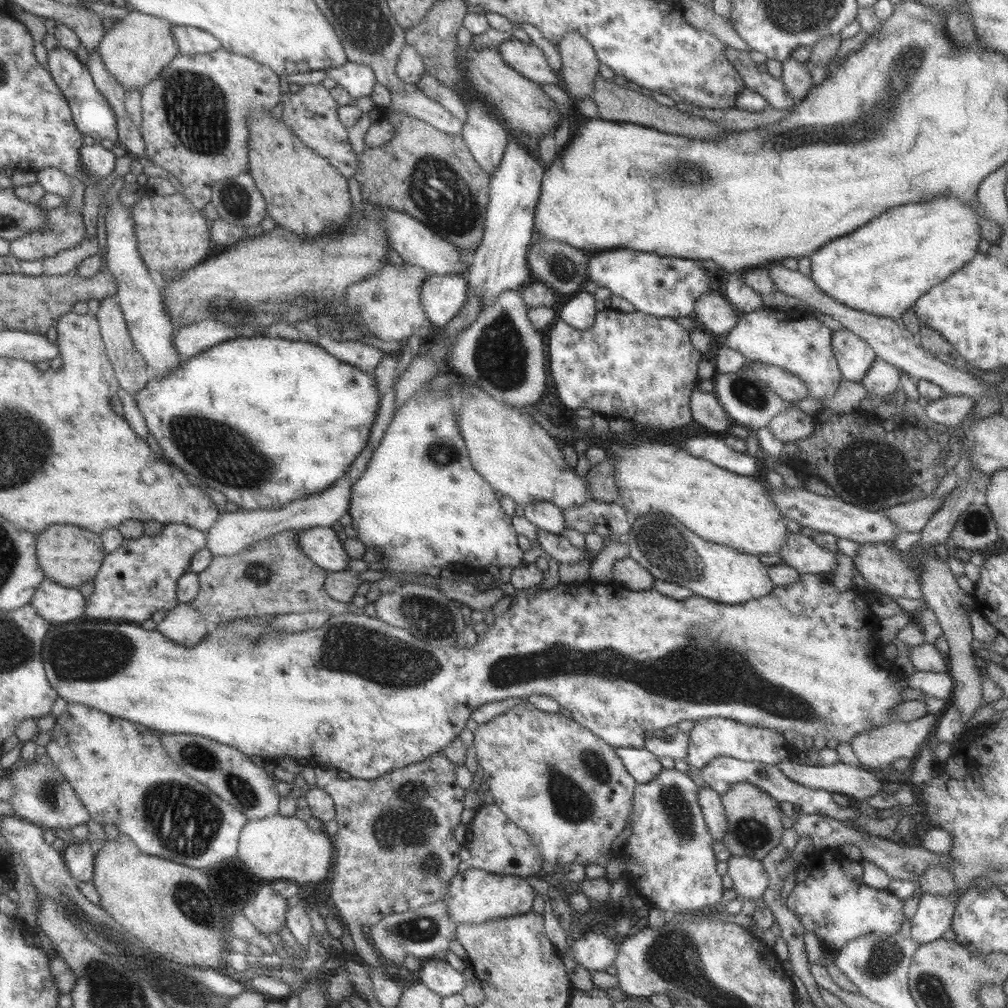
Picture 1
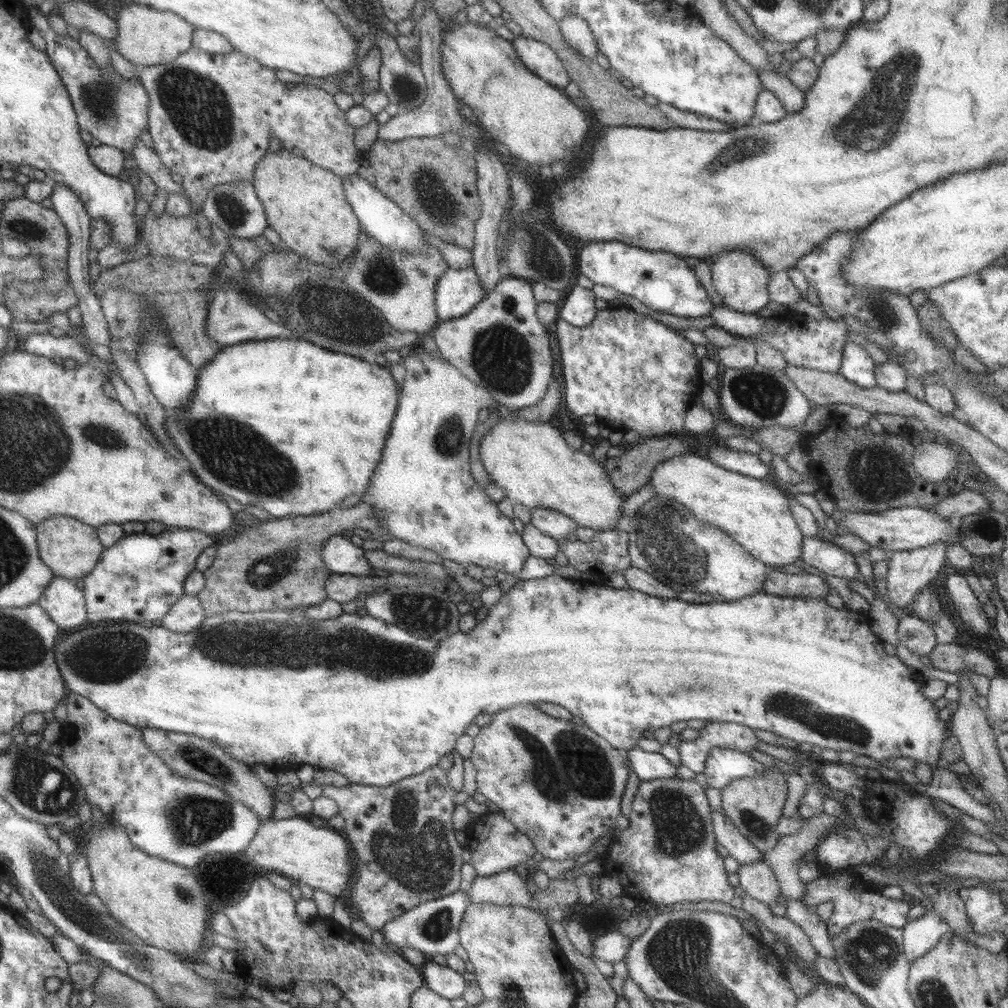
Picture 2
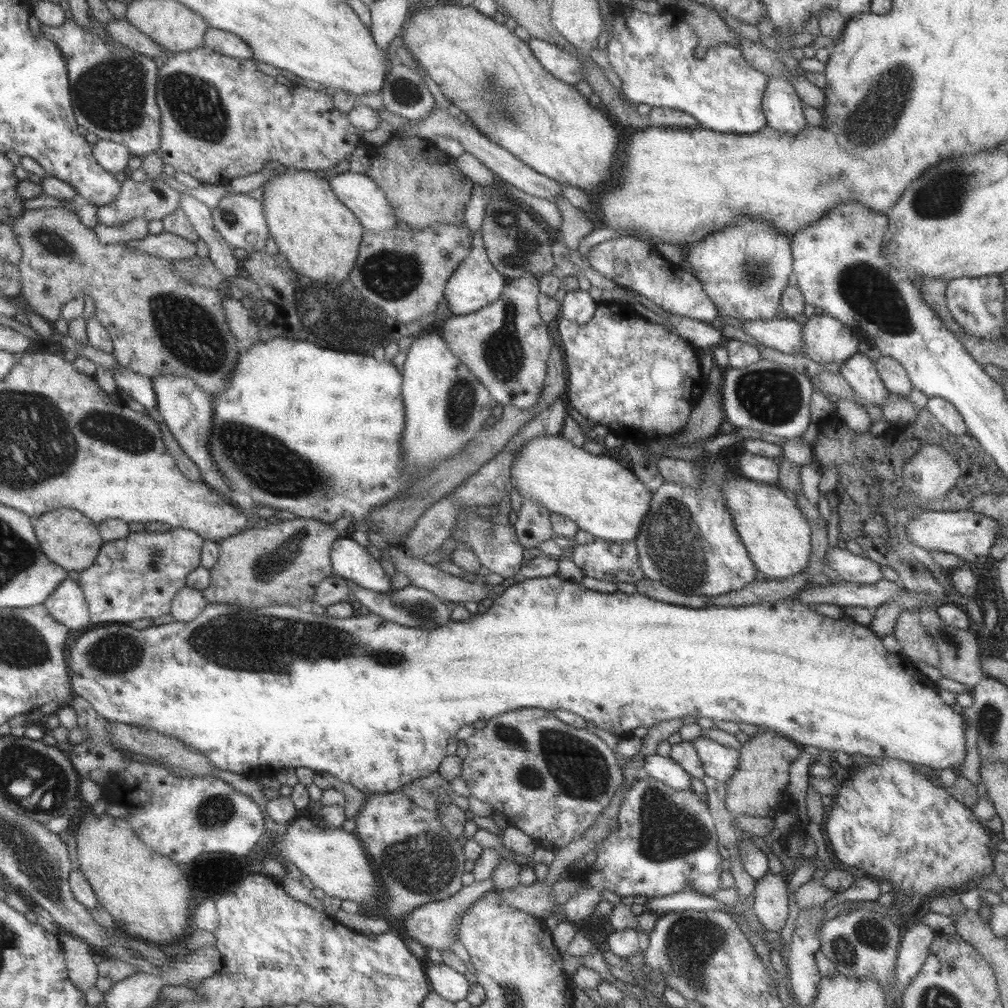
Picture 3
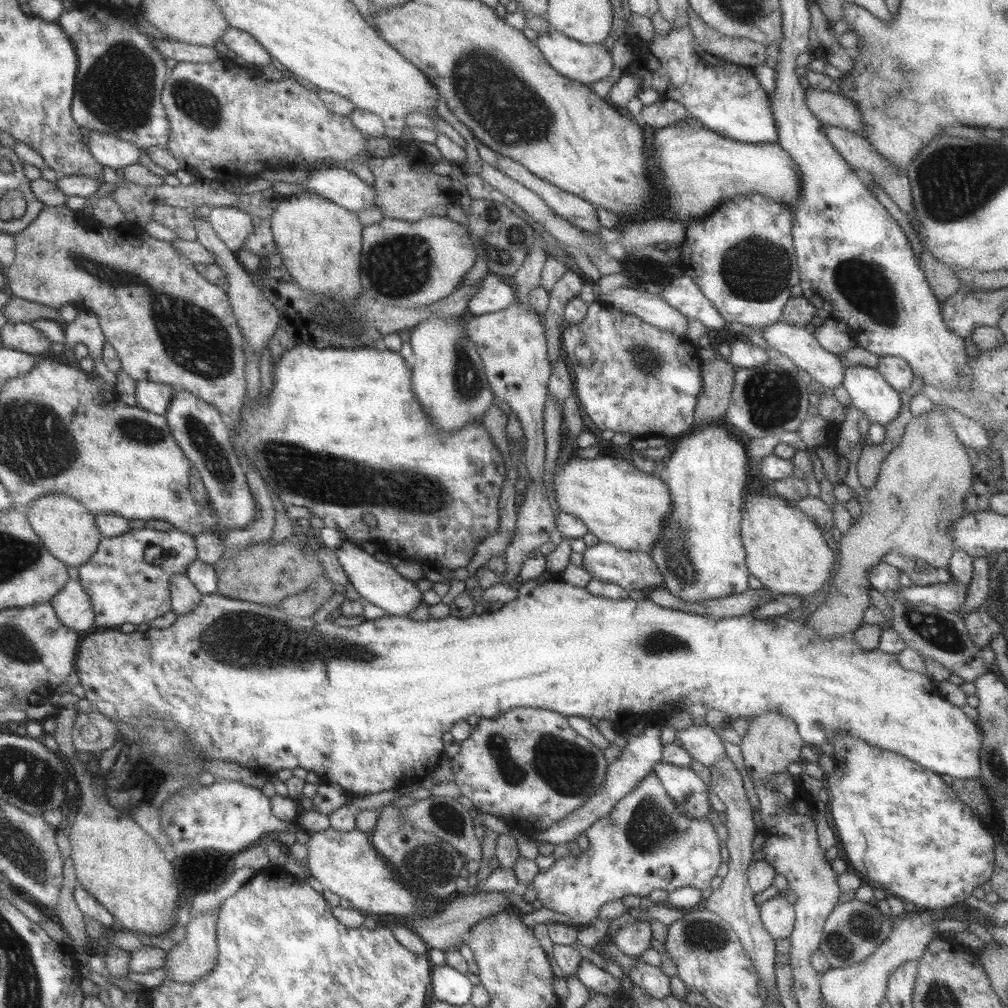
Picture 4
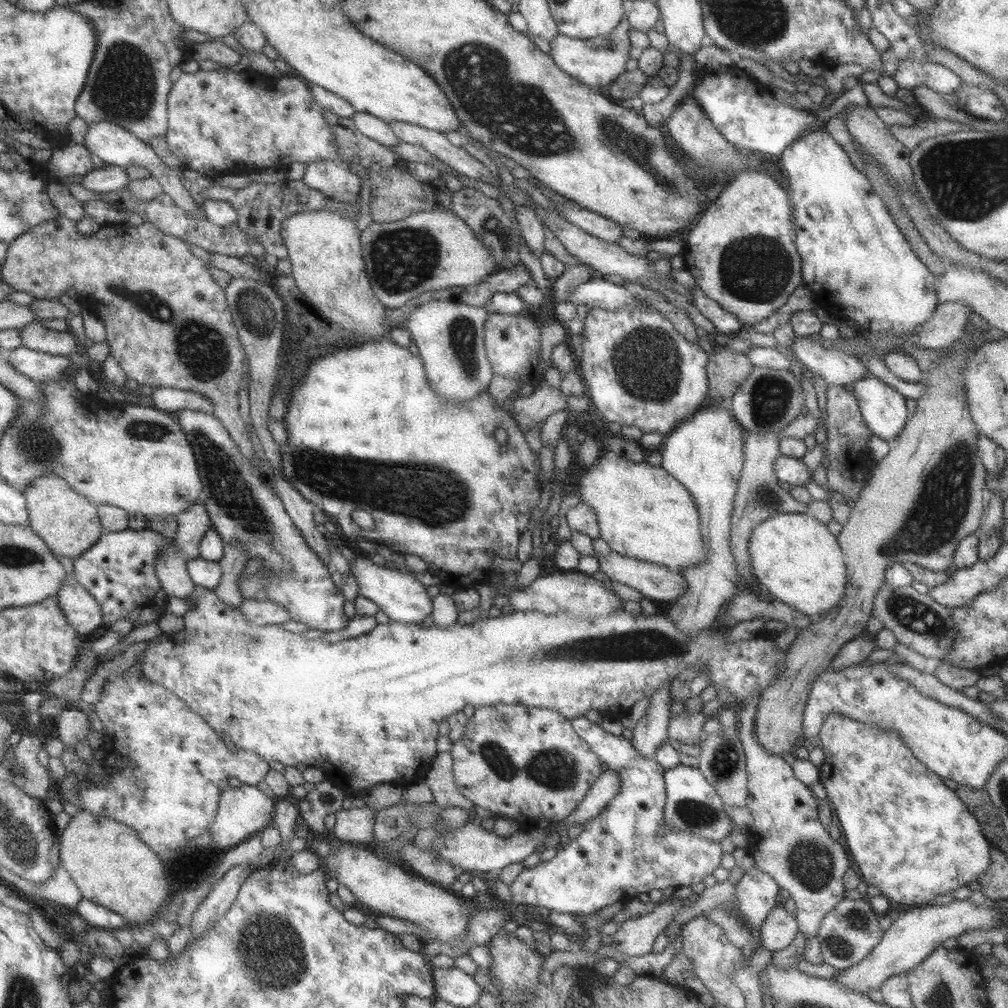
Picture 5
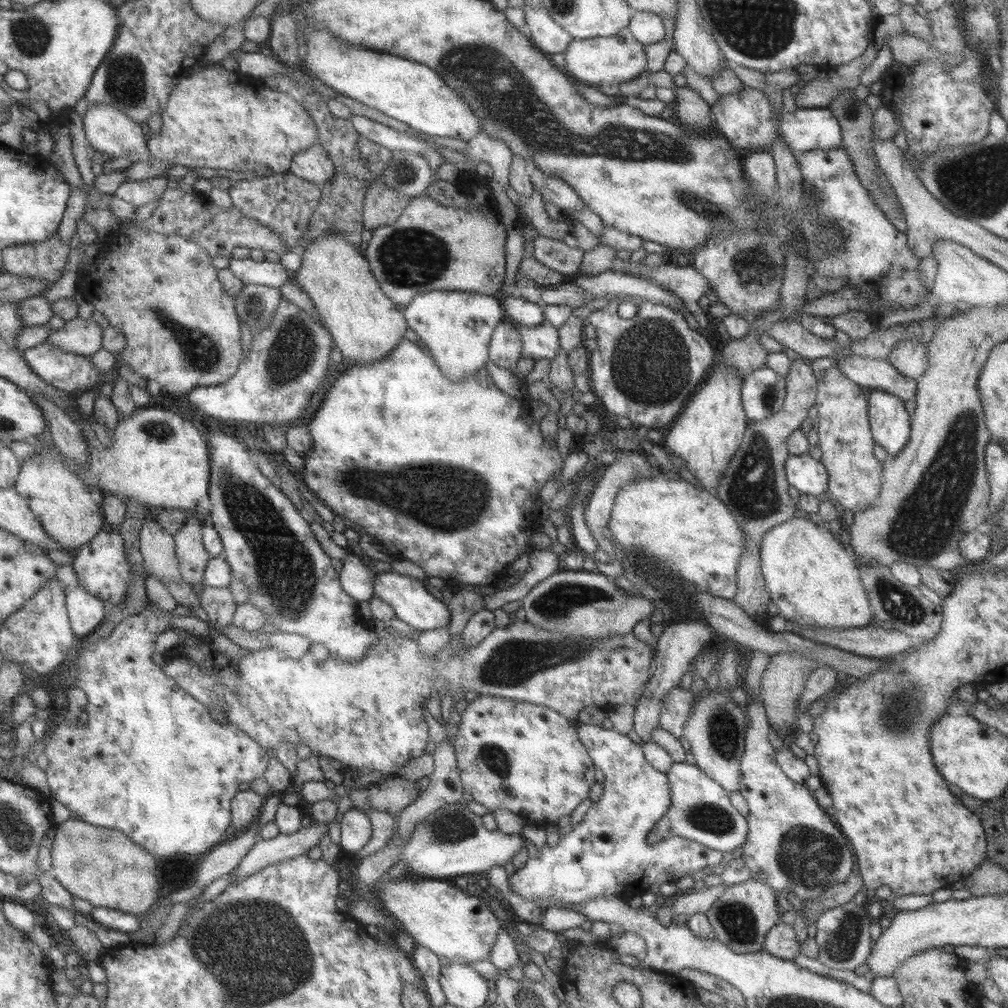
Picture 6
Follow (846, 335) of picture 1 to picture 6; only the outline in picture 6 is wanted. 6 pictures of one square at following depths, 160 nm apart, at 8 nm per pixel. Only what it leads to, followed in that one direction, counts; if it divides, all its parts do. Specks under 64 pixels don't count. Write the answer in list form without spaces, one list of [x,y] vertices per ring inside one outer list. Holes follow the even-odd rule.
[[[870,389],[867,399],[871,436],[888,456],[897,454],[907,442],[910,417],[904,402],[881,389]]]

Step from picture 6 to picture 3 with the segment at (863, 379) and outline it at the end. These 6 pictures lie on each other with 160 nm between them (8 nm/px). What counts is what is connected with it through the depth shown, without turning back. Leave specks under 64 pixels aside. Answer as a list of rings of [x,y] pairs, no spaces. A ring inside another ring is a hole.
[[[773,317],[769,320],[741,321],[741,328],[758,343],[787,354],[801,353],[801,321]]]

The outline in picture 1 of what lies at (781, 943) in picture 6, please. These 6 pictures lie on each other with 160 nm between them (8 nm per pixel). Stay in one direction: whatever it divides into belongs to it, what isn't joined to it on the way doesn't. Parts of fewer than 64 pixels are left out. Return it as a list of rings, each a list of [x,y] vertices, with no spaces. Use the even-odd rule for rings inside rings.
[[[733,856],[726,859],[726,875],[732,880],[732,889],[751,901],[761,898],[768,883],[767,873],[760,860],[748,856]]]

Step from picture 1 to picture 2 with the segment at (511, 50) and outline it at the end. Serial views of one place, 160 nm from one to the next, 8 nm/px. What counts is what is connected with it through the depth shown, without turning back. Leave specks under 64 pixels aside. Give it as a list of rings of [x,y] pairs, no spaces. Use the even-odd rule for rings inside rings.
[[[523,35],[513,38],[510,42],[515,49],[515,55],[529,73],[537,75],[539,79],[561,90],[570,82],[563,64],[545,44]]]

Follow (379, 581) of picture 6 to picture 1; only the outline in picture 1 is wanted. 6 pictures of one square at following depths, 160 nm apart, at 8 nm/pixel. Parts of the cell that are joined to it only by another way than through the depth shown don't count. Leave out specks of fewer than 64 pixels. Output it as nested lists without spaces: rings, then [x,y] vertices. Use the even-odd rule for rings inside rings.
[[[331,527],[303,529],[297,534],[297,545],[309,561],[328,573],[348,570],[350,558]]]

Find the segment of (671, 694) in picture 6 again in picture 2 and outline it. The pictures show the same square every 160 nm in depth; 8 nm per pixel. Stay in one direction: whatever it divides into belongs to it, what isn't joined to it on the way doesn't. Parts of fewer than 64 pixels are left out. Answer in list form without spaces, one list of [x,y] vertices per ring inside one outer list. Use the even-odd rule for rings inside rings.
[[[717,747],[709,751],[702,773],[709,787],[721,790],[734,778],[766,774],[766,766],[749,754]]]

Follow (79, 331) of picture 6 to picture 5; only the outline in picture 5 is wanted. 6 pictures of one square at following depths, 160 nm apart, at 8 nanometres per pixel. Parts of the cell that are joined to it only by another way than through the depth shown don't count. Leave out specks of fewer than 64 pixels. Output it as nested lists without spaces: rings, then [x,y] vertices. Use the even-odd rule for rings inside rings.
[[[31,321],[17,329],[21,339],[21,347],[36,350],[47,354],[65,355],[80,352],[78,340],[73,333],[50,330],[41,325],[41,322]]]

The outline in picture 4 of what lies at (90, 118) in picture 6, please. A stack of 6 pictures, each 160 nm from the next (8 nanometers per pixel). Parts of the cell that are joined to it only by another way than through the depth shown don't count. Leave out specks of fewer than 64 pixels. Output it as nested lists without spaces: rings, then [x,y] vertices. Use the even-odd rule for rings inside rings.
[[[90,131],[88,135],[90,137],[86,145],[101,167],[107,166],[119,171],[125,166],[139,163],[139,156],[145,153],[145,150],[111,134]],[[189,208],[189,214],[192,218],[191,226],[196,230],[195,240],[207,249],[214,256],[216,264],[222,268],[226,276],[225,292],[230,302],[230,308],[233,316],[236,318],[238,329],[241,334],[244,334],[253,348],[255,354],[259,354],[261,346],[269,340],[269,336],[277,328],[278,315],[277,311],[273,309],[273,305],[269,305],[268,300],[262,297],[263,290],[257,289],[257,283],[251,281],[251,276],[243,269],[242,263],[237,260],[236,255],[230,251],[223,241],[214,233],[211,225],[200,218],[196,218],[194,209]]]

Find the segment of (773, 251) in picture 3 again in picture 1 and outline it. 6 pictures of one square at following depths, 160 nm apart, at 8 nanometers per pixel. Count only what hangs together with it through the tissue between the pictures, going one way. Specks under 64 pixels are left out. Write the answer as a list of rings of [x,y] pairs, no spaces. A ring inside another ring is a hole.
[[[730,273],[726,280],[720,282],[721,292],[736,312],[743,314],[763,308],[760,293],[744,284],[738,273]]]

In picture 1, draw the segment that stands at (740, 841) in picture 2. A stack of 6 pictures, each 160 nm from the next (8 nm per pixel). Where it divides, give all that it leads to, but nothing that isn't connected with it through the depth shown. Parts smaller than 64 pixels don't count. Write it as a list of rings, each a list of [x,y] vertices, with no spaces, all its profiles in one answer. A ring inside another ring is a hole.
[[[700,786],[699,792],[697,792],[697,802],[713,840],[721,841],[726,827],[721,796],[711,790],[709,786]]]

